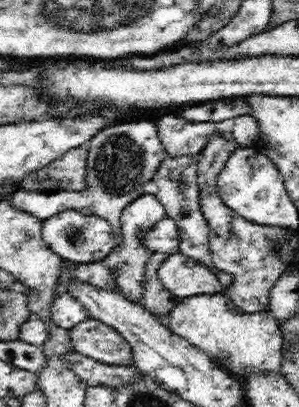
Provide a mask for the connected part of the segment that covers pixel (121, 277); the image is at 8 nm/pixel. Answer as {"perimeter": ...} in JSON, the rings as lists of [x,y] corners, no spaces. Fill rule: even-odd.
{"perimeter":[[[146,194],[133,201],[122,212],[116,247],[100,261],[112,273],[114,285],[116,285],[115,291],[134,303],[140,304],[144,299],[148,262],[156,253],[154,249],[148,246],[147,231],[166,215],[165,207],[154,194]]]}

